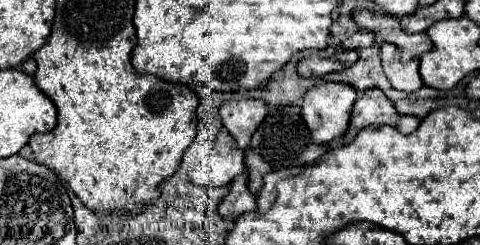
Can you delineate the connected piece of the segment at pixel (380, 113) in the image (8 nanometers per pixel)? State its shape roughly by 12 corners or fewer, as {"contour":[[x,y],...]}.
{"contour":[[377,87],[353,105],[343,143],[369,125],[397,125],[401,115]]}

